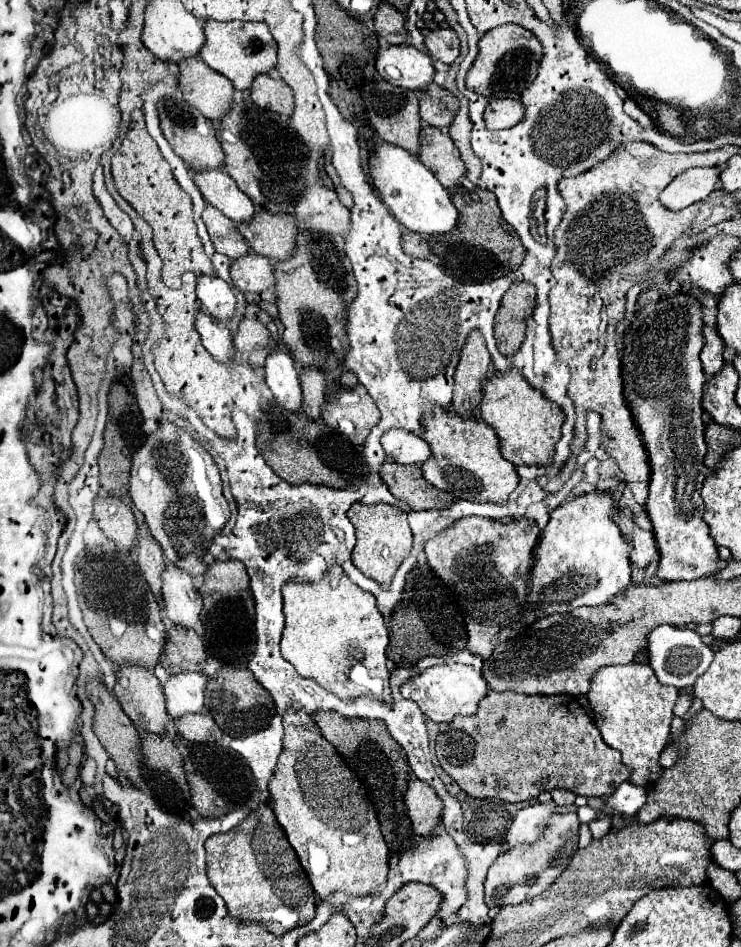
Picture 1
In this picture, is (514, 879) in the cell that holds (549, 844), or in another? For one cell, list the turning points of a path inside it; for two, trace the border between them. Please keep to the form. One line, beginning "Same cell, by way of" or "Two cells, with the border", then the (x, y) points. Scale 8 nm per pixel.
Same cell, by way of (529, 860)

